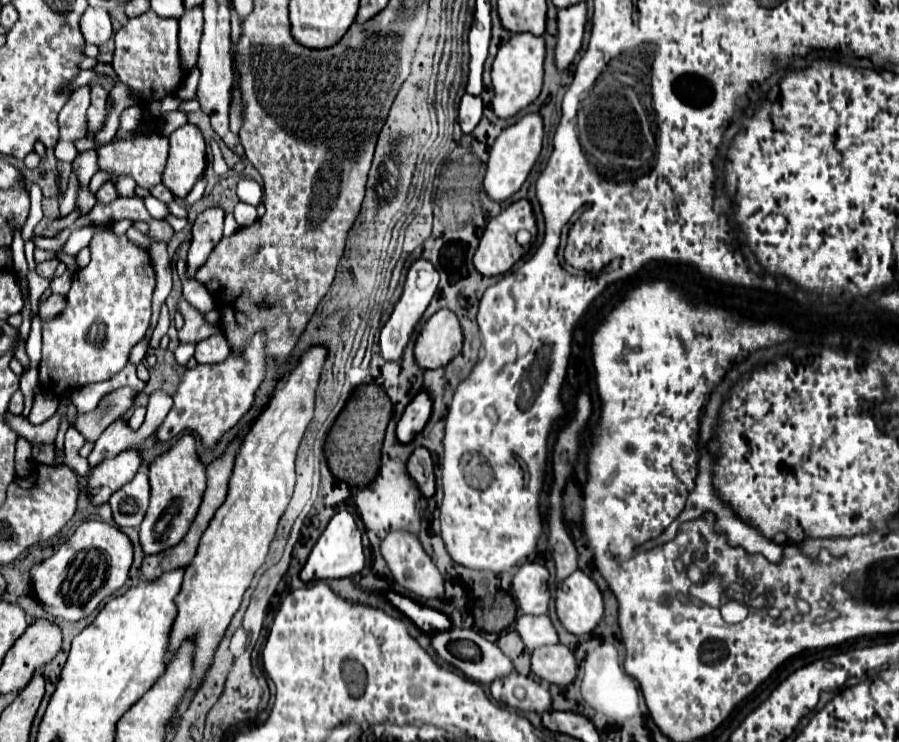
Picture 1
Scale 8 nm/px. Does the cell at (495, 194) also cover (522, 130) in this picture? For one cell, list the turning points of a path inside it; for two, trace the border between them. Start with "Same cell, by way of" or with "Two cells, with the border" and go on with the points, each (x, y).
Same cell, by way of (495, 187), (516, 149)

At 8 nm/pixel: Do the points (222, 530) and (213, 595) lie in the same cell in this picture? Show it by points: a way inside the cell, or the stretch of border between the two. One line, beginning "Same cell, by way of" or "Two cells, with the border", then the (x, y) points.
Same cell, by way of (208, 590)

